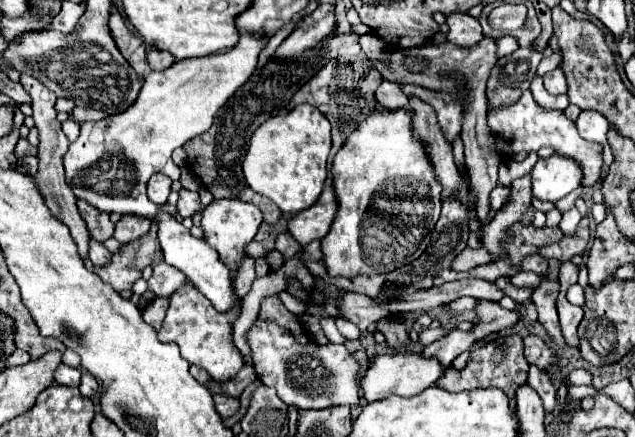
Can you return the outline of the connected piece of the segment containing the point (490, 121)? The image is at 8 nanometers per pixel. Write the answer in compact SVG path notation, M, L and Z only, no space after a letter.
M525 90L517 102L511 106L501 108L489 108L487 110L487 126L495 140L495 152L501 158L515 158L521 150L525 152L537 152L543 146L549 146L555 150L555 154L561 154L565 158L575 160L583 170L583 186L595 186L601 180L603 174L603 146L597 142L589 142L579 136L577 126L573 120L569 120L561 110L547 110L539 106L531 90Z

